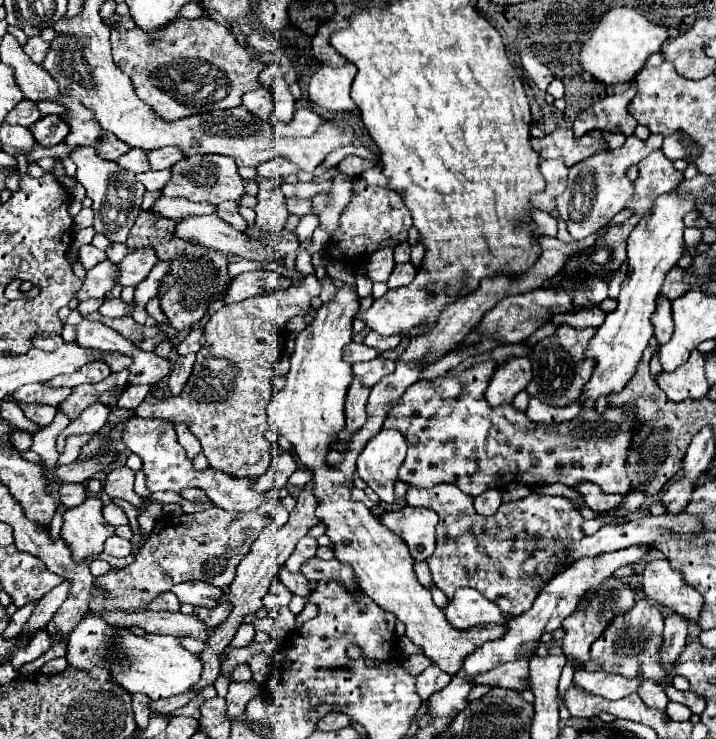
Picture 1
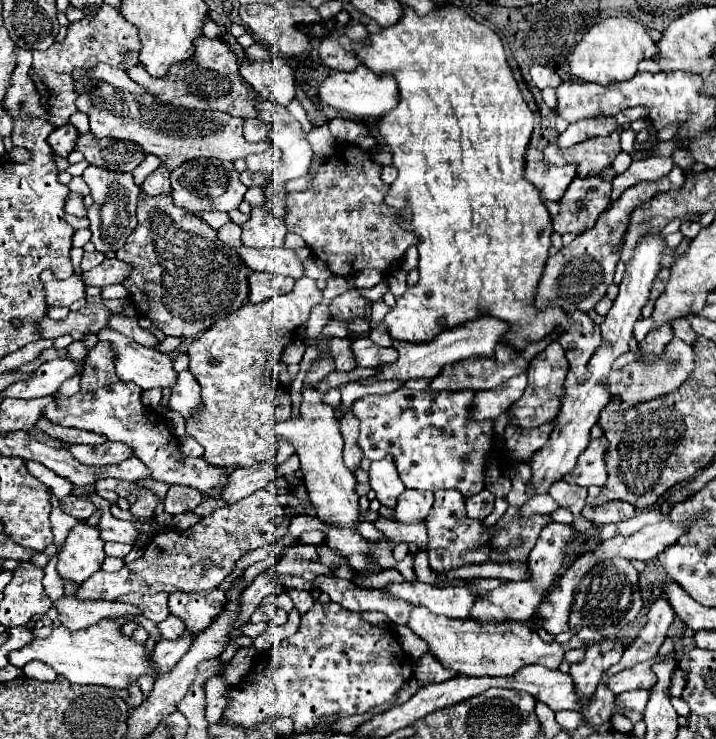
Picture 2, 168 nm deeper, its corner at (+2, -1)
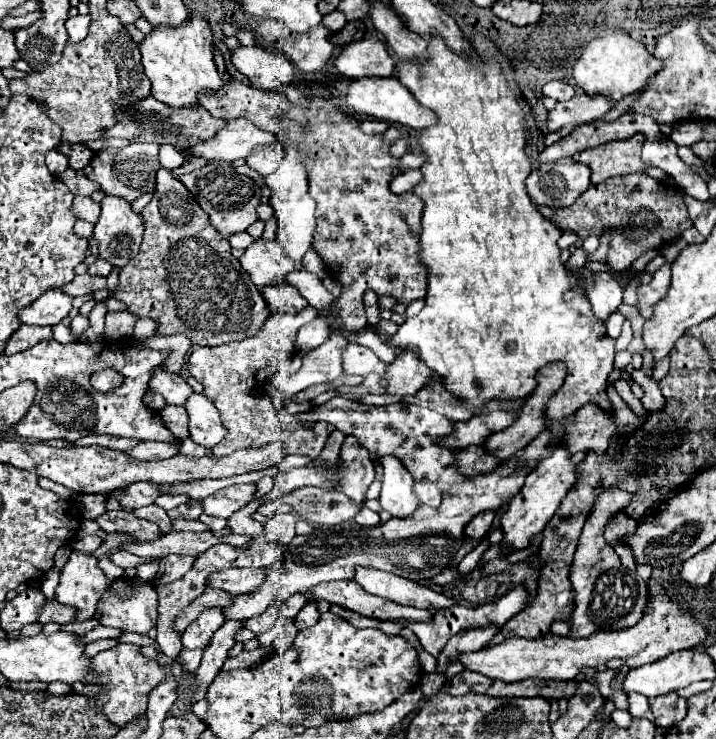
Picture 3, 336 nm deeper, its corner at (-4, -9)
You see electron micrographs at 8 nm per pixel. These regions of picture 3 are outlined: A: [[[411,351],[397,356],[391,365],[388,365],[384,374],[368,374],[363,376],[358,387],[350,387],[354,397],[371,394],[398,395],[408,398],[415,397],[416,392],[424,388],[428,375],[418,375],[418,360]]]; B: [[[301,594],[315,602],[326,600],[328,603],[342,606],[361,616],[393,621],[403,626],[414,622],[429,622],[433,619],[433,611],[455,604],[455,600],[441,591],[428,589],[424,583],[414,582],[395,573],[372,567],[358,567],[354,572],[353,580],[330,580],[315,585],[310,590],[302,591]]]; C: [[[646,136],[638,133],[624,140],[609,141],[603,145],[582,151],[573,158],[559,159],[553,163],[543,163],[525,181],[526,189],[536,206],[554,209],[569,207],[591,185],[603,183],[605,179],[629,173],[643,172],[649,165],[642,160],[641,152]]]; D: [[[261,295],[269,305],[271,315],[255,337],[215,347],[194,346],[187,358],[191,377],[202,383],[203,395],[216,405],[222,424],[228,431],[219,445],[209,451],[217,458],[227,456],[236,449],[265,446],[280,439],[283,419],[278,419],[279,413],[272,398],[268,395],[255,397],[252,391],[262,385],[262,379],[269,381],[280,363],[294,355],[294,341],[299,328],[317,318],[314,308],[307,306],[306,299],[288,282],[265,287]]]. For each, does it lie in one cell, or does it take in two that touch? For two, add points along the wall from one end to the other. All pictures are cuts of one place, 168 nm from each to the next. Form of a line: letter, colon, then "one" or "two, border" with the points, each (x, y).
A: one
B: two, border (352, 580), (358, 582), (371, 594), (384, 596), (400, 604), (426, 608), (432, 611)
C: two, border (573, 157), (576, 161), (584, 162), (589, 167), (591, 171), (591, 184)
D: two, border (306, 305), (298, 312), (281, 311), (271, 313)

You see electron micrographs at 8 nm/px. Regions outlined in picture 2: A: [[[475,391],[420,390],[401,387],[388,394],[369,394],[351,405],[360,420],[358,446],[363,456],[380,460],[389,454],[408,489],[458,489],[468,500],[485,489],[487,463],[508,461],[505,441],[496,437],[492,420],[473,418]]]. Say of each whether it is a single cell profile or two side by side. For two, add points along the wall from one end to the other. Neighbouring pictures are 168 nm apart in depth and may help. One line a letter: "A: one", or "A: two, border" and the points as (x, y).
A: one

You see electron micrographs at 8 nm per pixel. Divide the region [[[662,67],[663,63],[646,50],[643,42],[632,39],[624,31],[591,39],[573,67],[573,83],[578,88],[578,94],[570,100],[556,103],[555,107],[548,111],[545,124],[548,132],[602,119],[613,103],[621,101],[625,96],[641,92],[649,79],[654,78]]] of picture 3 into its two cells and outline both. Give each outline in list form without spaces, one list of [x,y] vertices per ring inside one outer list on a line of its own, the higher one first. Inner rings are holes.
[[[616,31],[587,43],[582,55],[575,61],[573,83],[578,91],[590,97],[604,96],[617,103],[625,96],[641,92],[649,79],[654,78],[662,67],[663,63],[646,50],[643,42],[632,39],[624,31]]]
[[[578,91],[570,100],[558,102],[555,107],[548,111],[546,127],[548,132],[558,131],[563,127],[575,127],[590,124],[602,119],[613,102],[604,96],[586,95]]]

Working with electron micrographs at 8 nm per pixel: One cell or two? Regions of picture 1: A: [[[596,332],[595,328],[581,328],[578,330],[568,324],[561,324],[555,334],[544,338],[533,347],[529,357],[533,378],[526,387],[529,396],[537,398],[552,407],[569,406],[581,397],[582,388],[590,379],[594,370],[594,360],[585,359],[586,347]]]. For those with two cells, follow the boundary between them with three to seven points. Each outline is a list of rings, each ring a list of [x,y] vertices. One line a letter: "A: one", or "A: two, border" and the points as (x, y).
A: one

